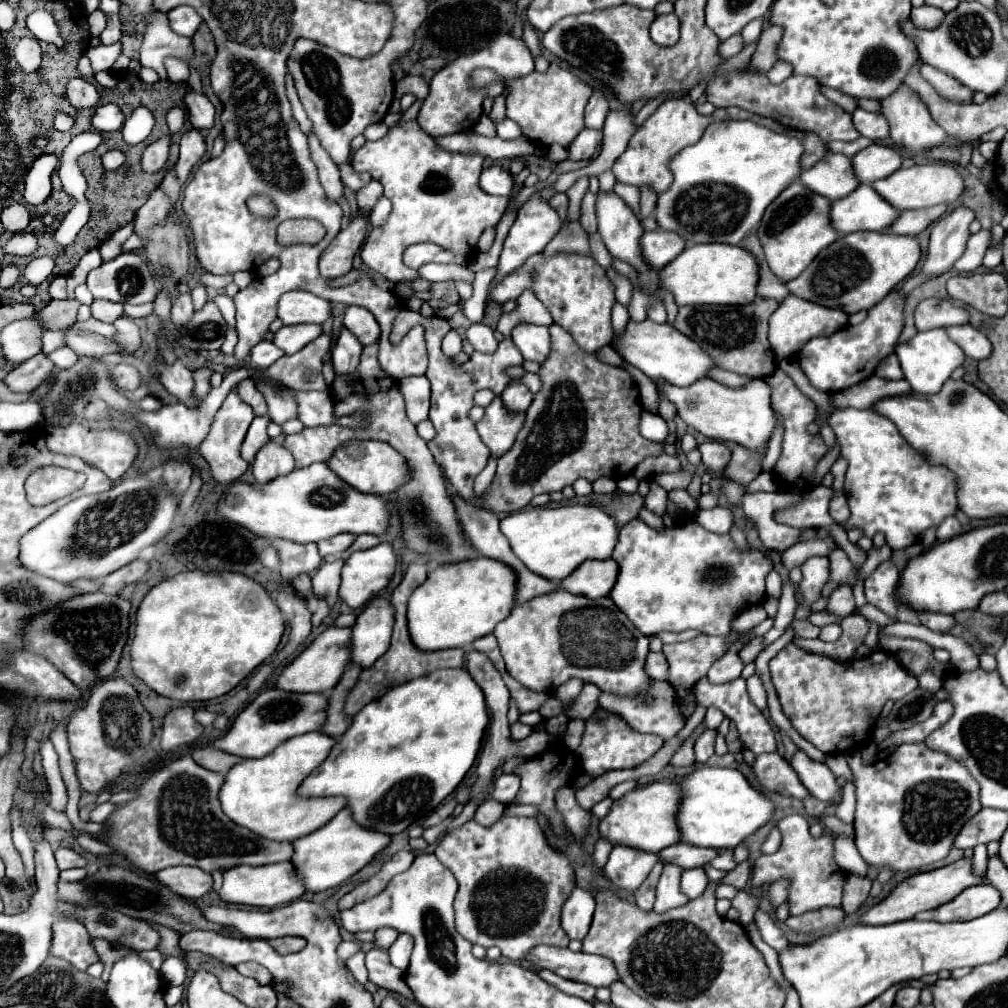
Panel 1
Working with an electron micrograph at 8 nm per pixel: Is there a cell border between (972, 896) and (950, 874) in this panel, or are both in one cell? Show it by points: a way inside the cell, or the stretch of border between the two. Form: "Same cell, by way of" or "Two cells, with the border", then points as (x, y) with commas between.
Two cells, with the border (916, 918), (920, 912), (930, 911), (935, 907), (939, 907), (939, 905), (952, 901), (967, 887), (987, 883)

